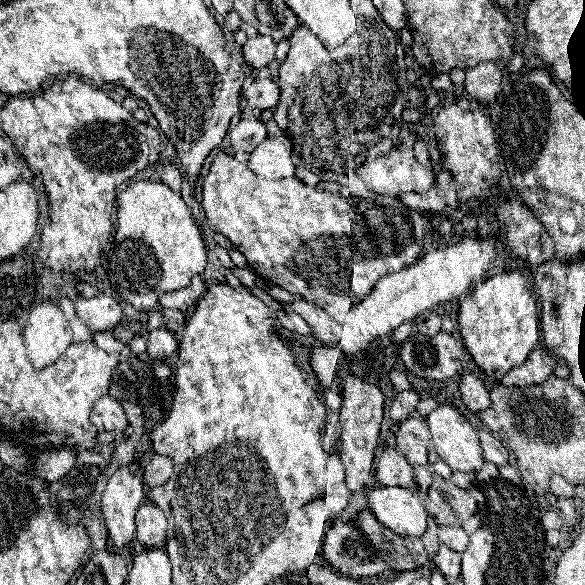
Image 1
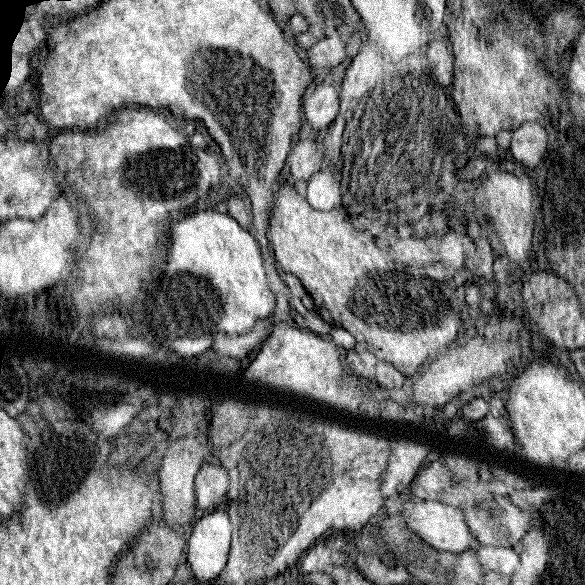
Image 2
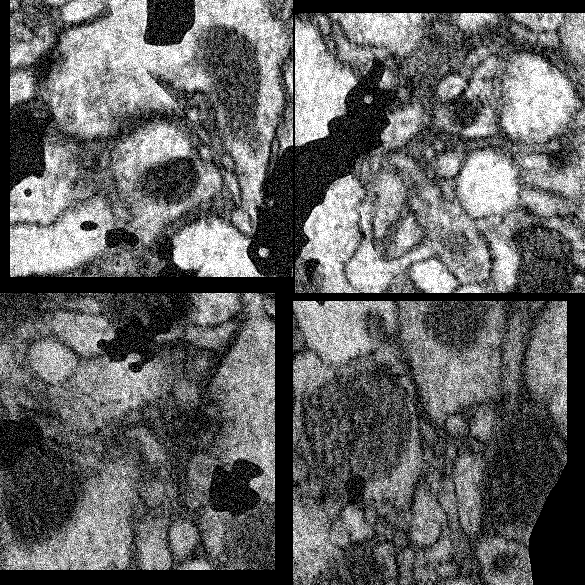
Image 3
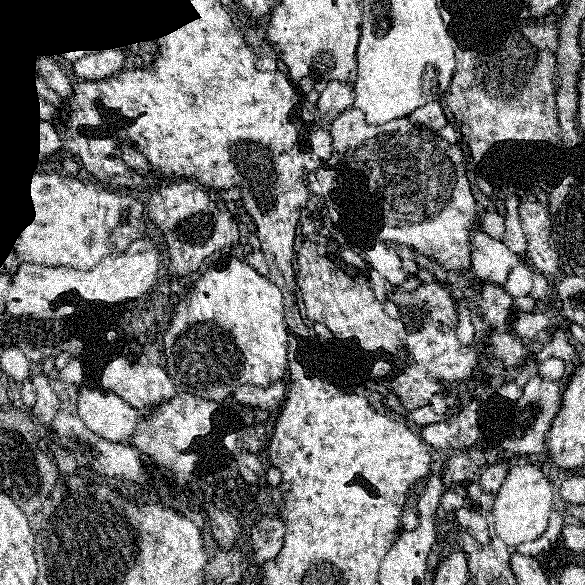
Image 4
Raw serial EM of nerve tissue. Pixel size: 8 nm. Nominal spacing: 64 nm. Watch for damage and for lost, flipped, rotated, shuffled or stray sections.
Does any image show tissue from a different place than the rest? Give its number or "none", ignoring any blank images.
none

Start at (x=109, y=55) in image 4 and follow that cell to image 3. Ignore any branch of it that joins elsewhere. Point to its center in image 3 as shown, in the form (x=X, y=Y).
(x=86, y=7)

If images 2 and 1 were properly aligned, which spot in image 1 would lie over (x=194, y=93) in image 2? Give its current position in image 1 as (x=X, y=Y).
(x=139, y=73)

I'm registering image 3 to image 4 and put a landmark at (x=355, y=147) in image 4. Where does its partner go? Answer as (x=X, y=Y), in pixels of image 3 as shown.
(x=318, y=394)

